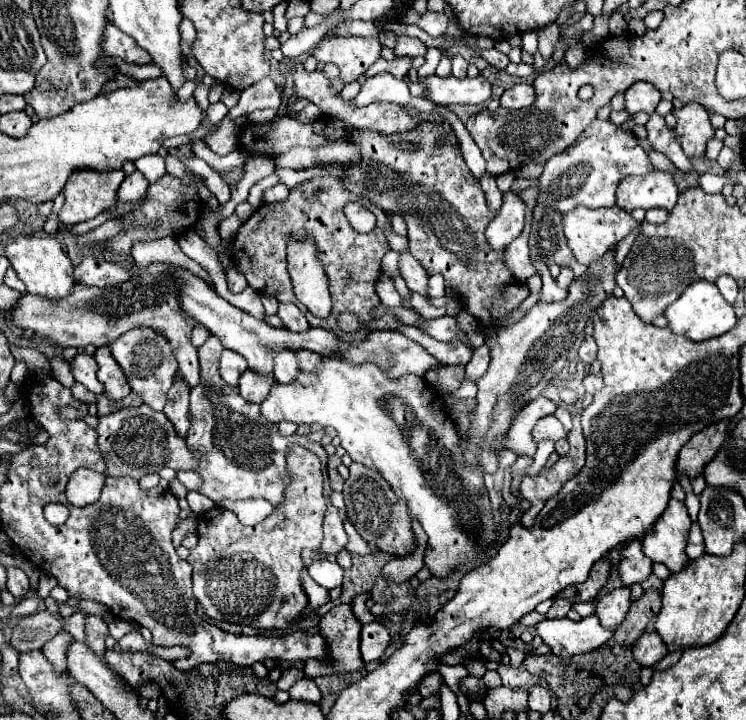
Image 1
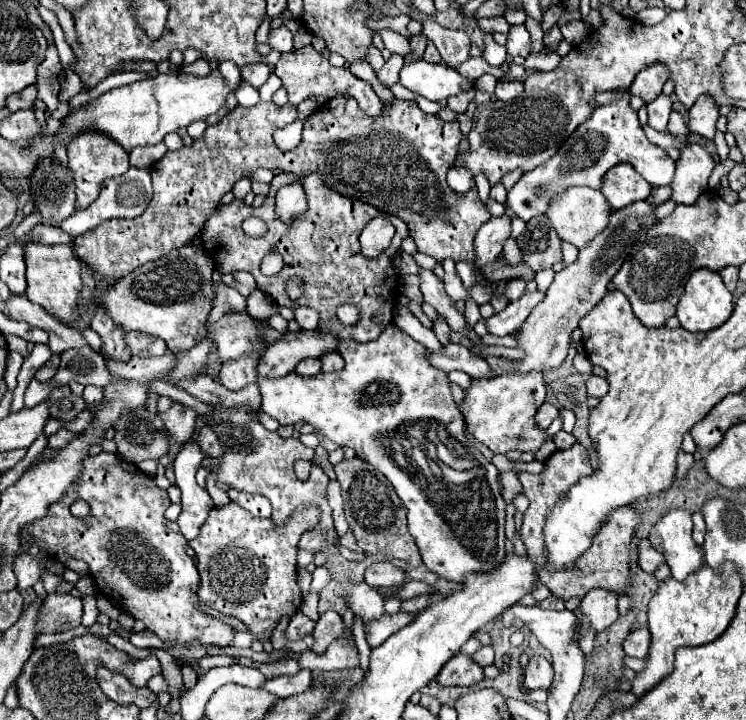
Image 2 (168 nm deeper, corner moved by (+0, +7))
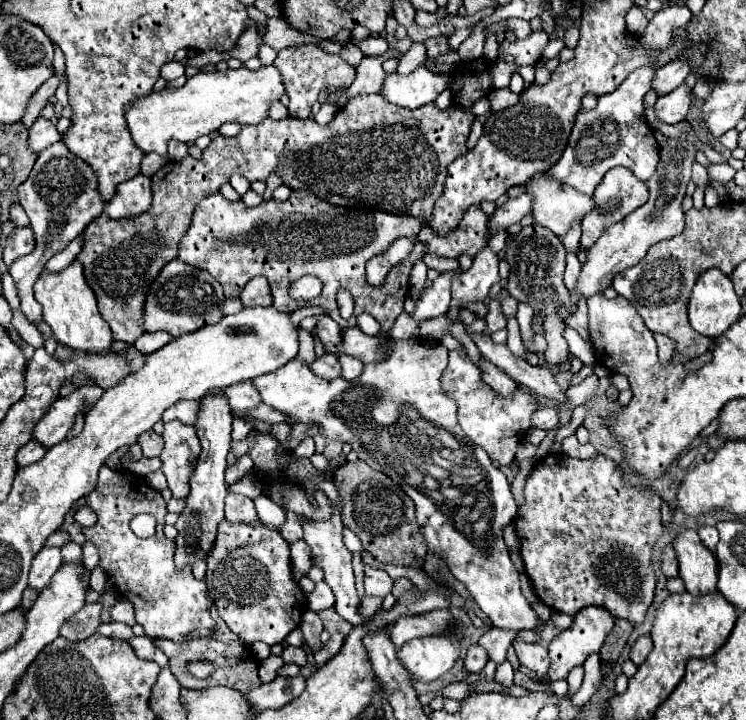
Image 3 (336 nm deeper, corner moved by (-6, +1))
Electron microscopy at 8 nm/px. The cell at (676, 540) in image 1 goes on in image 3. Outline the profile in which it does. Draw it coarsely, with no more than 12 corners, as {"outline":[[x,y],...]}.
{"outline":[[698,533],[674,539],[680,577],[692,595],[714,593],[718,565]]}

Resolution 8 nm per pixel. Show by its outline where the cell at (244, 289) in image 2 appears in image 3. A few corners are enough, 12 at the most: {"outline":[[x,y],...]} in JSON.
{"outline":[[254,277],[240,299],[246,307],[272,305],[268,281]]}

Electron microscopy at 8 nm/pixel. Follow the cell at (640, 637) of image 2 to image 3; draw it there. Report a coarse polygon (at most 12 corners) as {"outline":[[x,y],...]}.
{"outline":[[648,635],[632,645],[630,659],[634,665],[642,661],[652,651],[652,639]]}

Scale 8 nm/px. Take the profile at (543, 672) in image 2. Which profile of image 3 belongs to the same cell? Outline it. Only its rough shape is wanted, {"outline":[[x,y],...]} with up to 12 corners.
{"outline":[[512,641],[520,665],[546,675],[548,649],[540,643]]}

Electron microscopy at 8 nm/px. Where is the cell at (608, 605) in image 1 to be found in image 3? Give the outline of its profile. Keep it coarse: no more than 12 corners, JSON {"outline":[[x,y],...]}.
{"outline":[[602,607],[574,615],[572,627],[550,645],[548,679],[598,653],[614,627]]}

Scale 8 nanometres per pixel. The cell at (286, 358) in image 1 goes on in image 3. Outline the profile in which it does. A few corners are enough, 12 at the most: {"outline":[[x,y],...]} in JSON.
{"outline":[[322,355],[310,365],[328,381],[340,377],[336,355]]}

